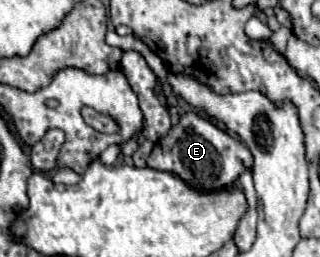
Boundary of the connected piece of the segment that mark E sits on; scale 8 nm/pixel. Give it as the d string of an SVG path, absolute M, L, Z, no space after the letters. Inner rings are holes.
M185 112L155 146L151 156L147 158L147 166L155 170L167 170L183 178L187 184L199 188L199 190L215 190L223 188L227 184L237 182L243 168L251 168L253 158L247 146L243 146L239 140L231 138L227 132L219 130L215 124L205 120L203 116L195 112Z

